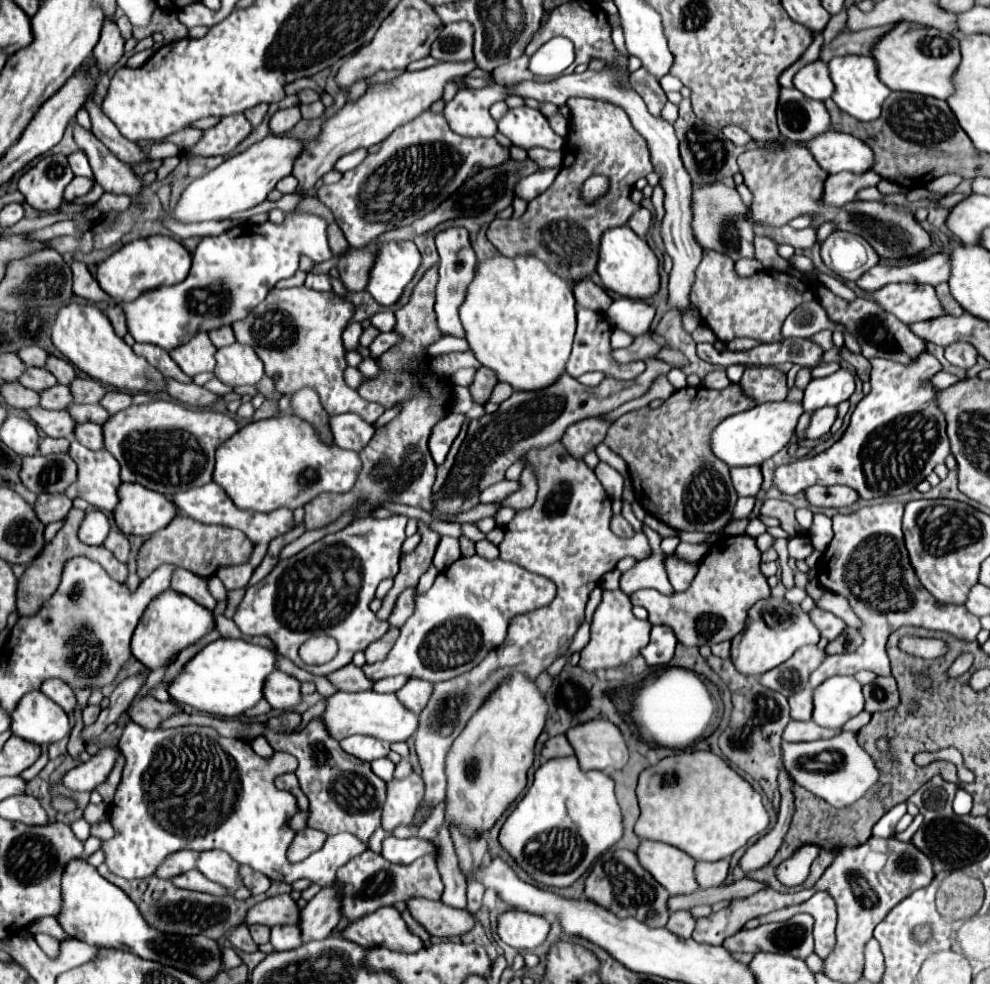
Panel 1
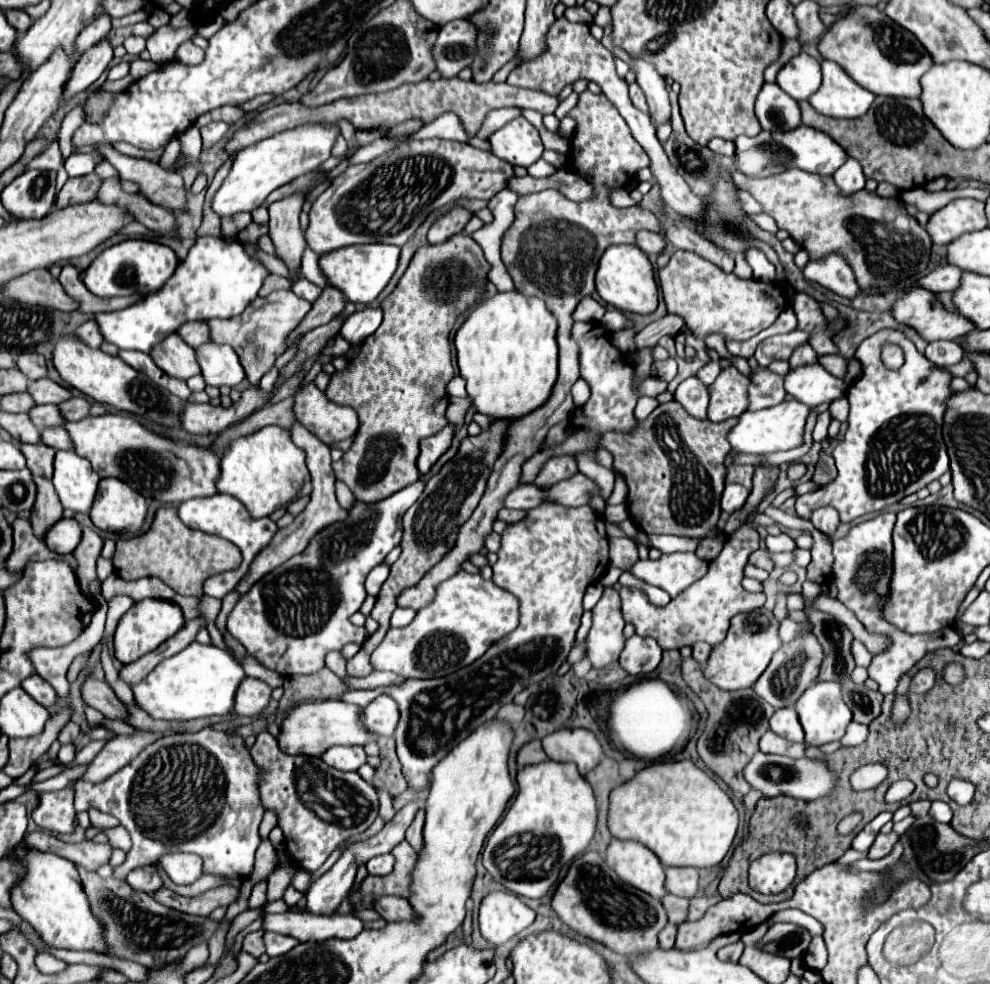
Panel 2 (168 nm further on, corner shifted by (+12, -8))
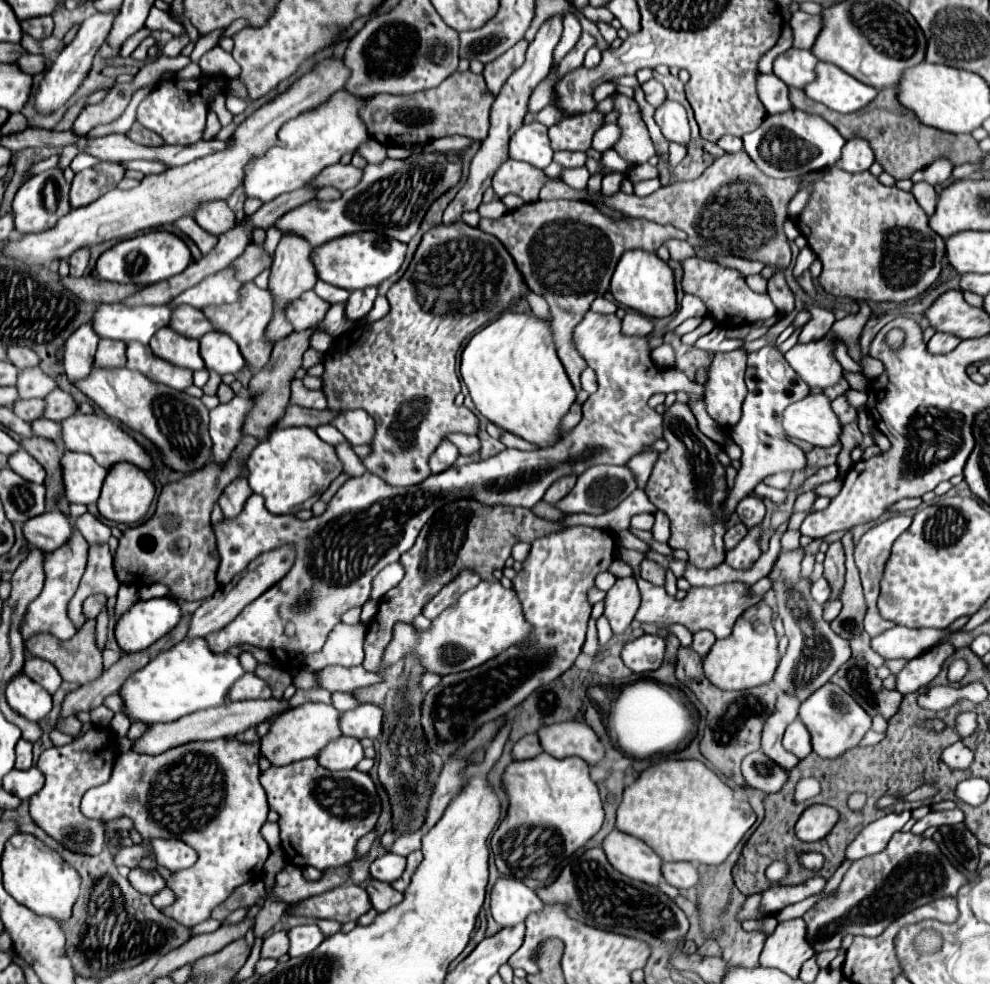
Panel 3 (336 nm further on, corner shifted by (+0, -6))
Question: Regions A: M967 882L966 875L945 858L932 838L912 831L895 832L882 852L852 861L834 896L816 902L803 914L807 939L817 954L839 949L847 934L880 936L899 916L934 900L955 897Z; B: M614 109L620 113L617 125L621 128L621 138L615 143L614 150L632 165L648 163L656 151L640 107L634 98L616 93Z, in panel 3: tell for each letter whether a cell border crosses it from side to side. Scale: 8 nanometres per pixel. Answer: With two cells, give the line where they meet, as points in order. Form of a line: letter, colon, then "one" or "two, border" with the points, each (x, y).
A: one
B: one

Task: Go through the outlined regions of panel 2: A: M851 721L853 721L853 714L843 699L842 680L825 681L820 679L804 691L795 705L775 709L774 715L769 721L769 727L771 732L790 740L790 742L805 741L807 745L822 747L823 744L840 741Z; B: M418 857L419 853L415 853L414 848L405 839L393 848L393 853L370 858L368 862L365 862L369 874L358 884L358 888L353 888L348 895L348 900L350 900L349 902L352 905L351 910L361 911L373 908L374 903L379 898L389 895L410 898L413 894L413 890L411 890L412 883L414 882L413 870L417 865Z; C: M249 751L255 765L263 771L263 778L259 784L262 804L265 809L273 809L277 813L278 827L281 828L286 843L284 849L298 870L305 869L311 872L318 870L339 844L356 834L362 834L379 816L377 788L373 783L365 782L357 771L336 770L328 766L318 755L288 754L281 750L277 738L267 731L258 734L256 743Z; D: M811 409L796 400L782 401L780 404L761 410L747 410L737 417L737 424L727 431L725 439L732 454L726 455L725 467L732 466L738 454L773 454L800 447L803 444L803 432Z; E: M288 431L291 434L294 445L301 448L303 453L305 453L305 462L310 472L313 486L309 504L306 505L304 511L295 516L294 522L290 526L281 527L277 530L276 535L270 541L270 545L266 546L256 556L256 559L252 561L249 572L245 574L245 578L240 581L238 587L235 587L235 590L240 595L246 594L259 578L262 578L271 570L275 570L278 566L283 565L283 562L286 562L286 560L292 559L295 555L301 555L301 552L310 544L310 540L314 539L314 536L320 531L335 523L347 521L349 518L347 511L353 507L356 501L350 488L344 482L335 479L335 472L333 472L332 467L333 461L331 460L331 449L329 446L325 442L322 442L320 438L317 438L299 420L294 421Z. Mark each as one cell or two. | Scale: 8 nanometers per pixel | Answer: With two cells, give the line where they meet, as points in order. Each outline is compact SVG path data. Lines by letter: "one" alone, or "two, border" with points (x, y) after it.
A: two, border (795, 705), (794, 709), (803, 729), (805, 740)
B: two, border (393, 853), (395, 862), (392, 869), (386, 875), (369, 874)
C: one
D: one
E: two, border (336, 480), (334, 482), (334, 493), (337, 502), (342, 508), (347, 510)

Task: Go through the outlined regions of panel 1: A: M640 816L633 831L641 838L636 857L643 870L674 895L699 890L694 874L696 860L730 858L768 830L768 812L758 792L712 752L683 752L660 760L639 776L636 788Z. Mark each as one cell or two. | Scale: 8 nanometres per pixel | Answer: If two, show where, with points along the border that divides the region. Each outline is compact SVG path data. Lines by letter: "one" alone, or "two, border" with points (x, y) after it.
A: two, border (641, 840), (653, 839), (663, 843), (670, 843), (685, 851), (695, 861)

